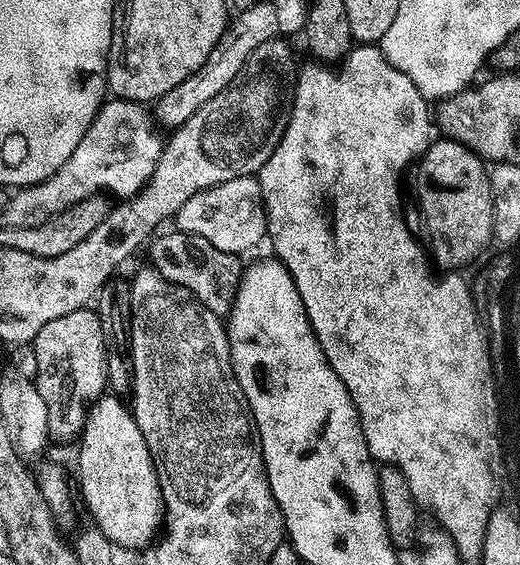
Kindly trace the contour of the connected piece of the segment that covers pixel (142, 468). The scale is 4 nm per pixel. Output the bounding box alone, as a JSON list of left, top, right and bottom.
[76,393,164,548]

